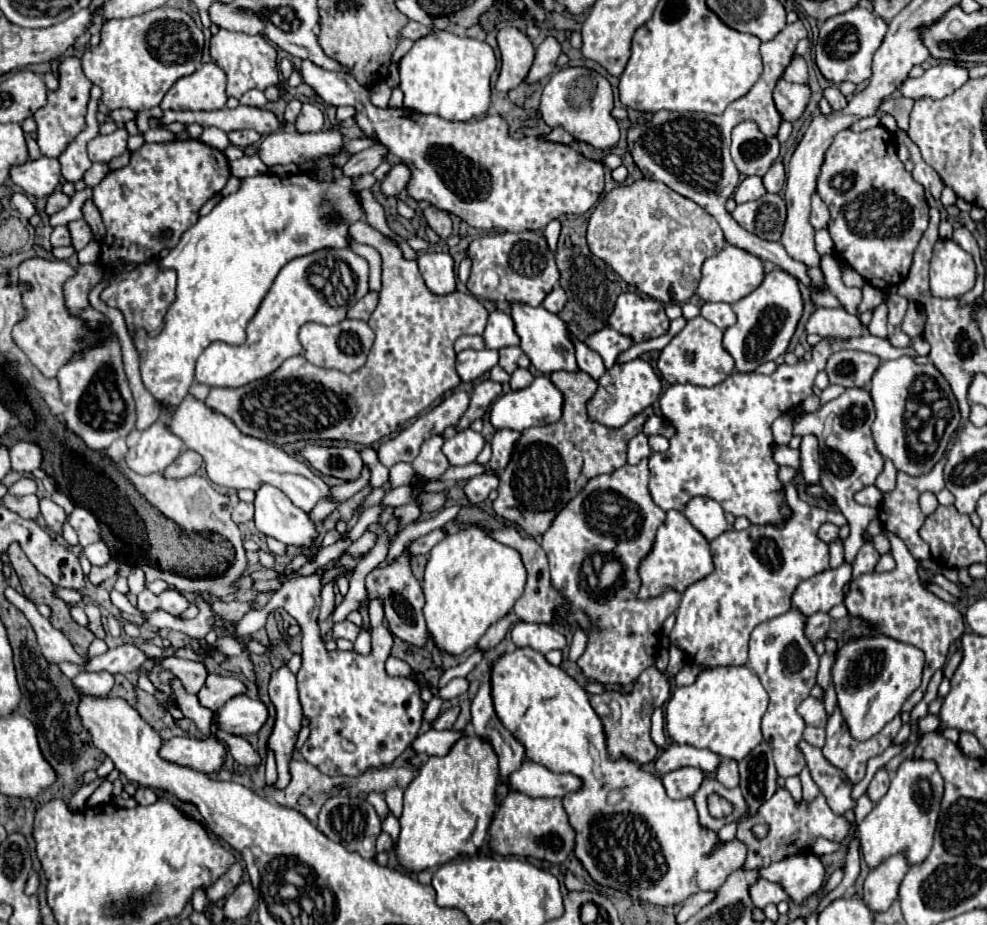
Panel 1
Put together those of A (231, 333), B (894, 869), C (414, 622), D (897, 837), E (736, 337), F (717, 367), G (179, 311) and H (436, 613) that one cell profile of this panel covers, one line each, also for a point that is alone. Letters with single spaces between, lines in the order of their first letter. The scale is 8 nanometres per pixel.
A G
B
C
D
E
F
H

